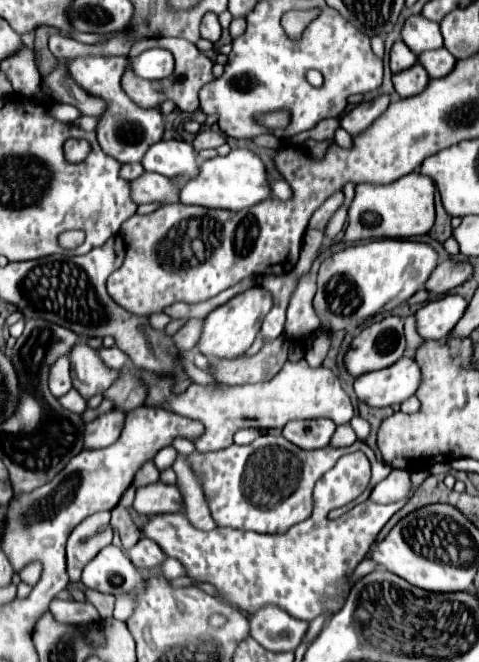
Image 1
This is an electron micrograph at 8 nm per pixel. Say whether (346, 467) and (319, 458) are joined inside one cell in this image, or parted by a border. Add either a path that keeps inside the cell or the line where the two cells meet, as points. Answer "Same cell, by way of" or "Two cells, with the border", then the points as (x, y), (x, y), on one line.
Two cells, with the border (315, 486), (323, 477), (323, 474), (326, 474), (332, 467), (335, 467), (340, 457), (353, 452), (362, 452), (370, 460), (371, 479), (369, 484)

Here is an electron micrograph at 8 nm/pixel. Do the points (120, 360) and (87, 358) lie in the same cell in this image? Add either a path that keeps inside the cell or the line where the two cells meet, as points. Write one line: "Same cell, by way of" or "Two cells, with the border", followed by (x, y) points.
Two cells, with the border (99, 349), (99, 354), (102, 358), (102, 361), (106, 363), (108, 367), (120, 371)

